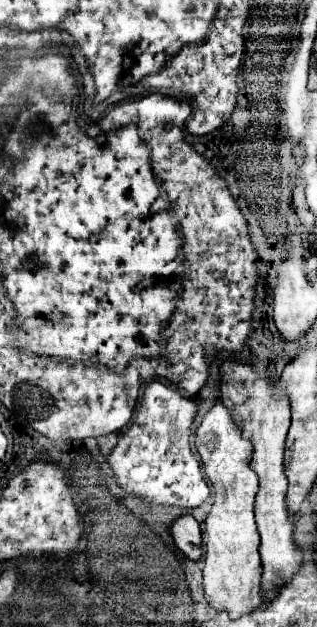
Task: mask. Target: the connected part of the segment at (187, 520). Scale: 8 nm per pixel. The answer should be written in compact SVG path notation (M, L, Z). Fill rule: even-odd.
M180 515L172 521L170 533L174 537L176 547L188 557L188 559L200 559L202 555L202 533L198 527L198 521L192 515Z

